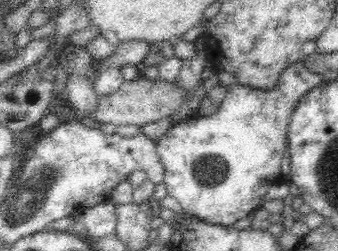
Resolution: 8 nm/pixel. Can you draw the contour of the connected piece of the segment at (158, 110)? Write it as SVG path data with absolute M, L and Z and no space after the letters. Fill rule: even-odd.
M135 78L131 81L125 80L116 92L104 96L98 95L96 108L92 112L81 116L81 119L88 117L101 125L115 124L117 127L129 124L138 127L144 126L148 122L154 122L164 118L164 116L173 115L177 108L183 104L184 94L186 94L186 91L178 89L174 82L162 81L159 78L154 81Z

